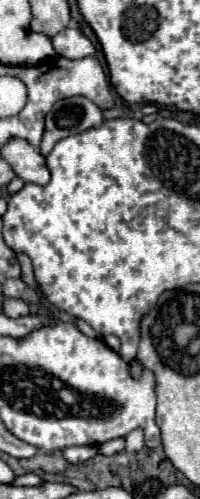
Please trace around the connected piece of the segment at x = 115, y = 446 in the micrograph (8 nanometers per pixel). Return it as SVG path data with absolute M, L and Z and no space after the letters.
M113 439L109 443L103 443L99 447L99 453L103 453L103 455L117 455L117 453L123 451L123 447L125 447L125 439Z

